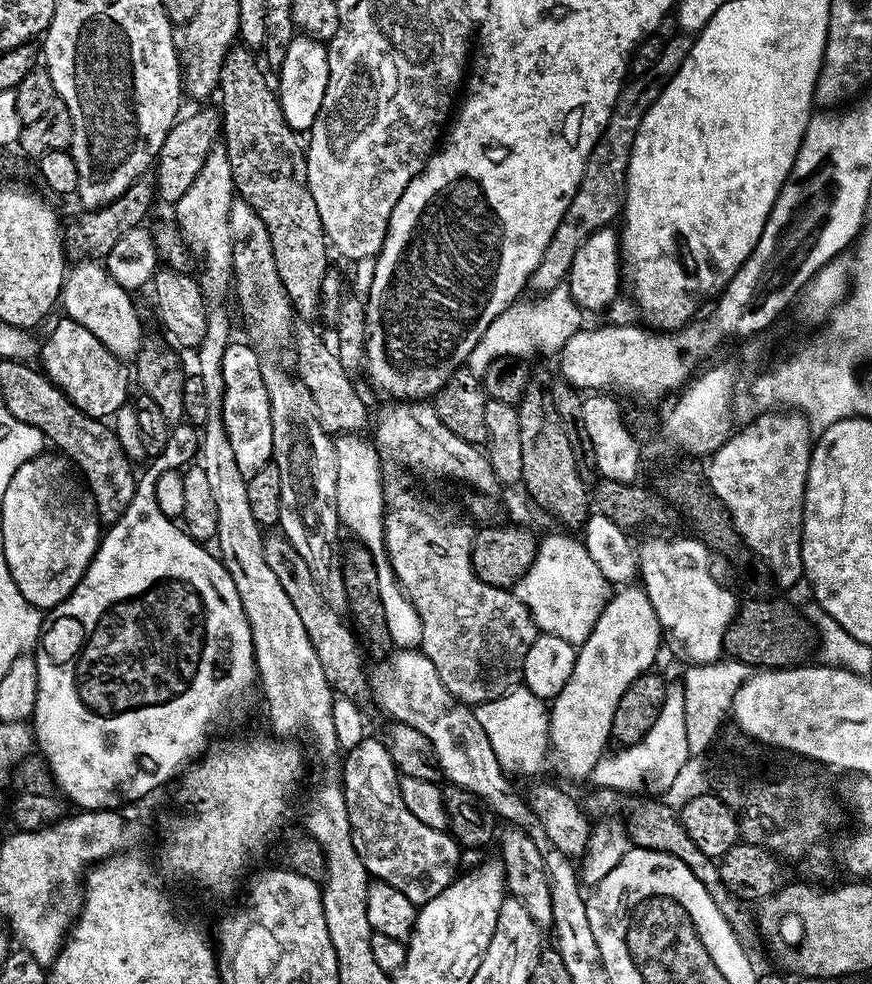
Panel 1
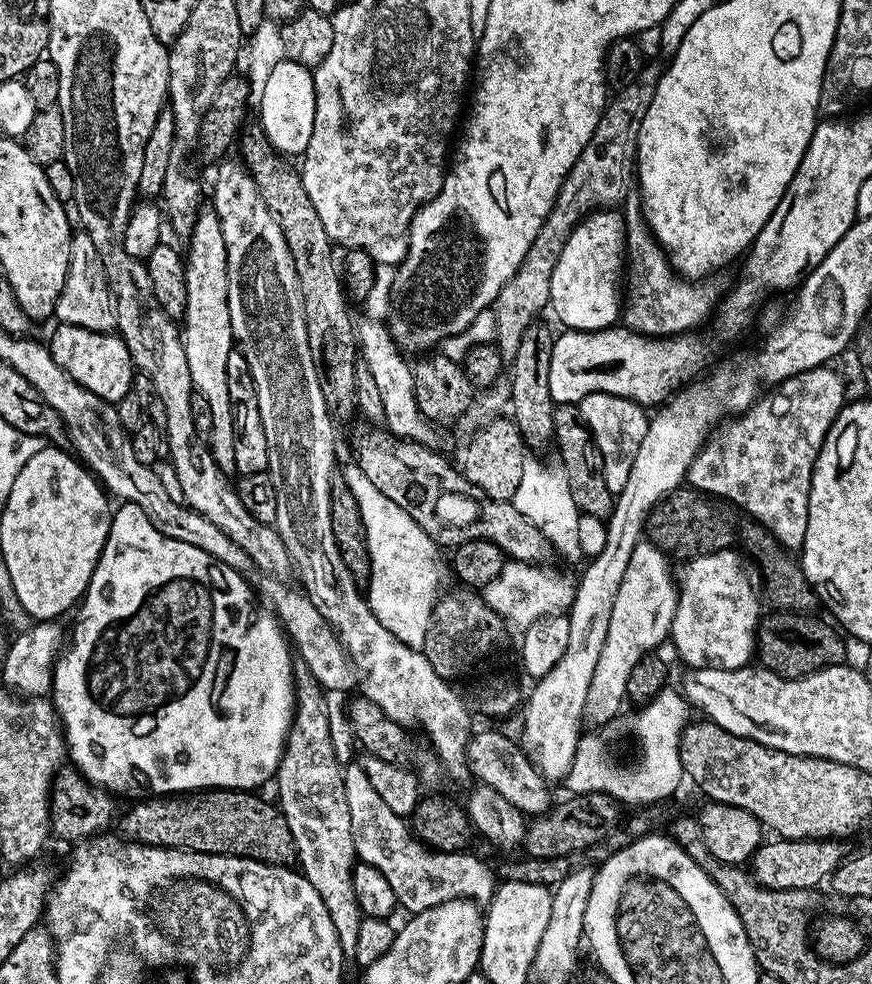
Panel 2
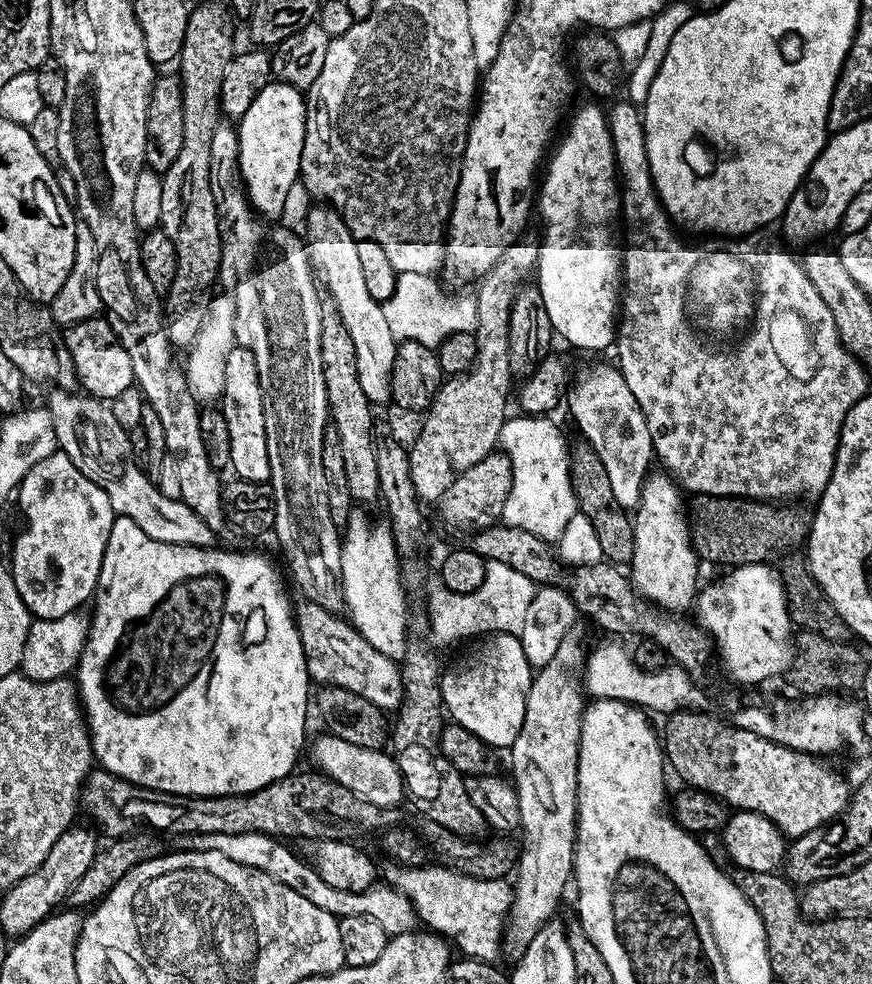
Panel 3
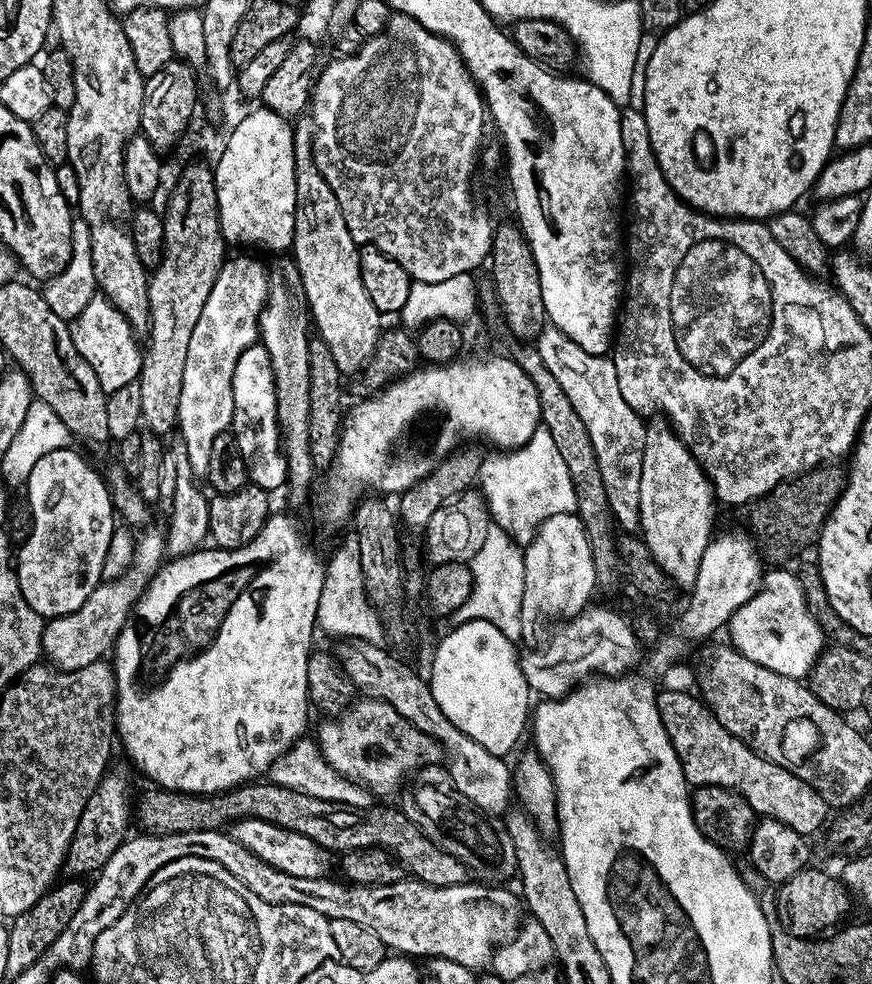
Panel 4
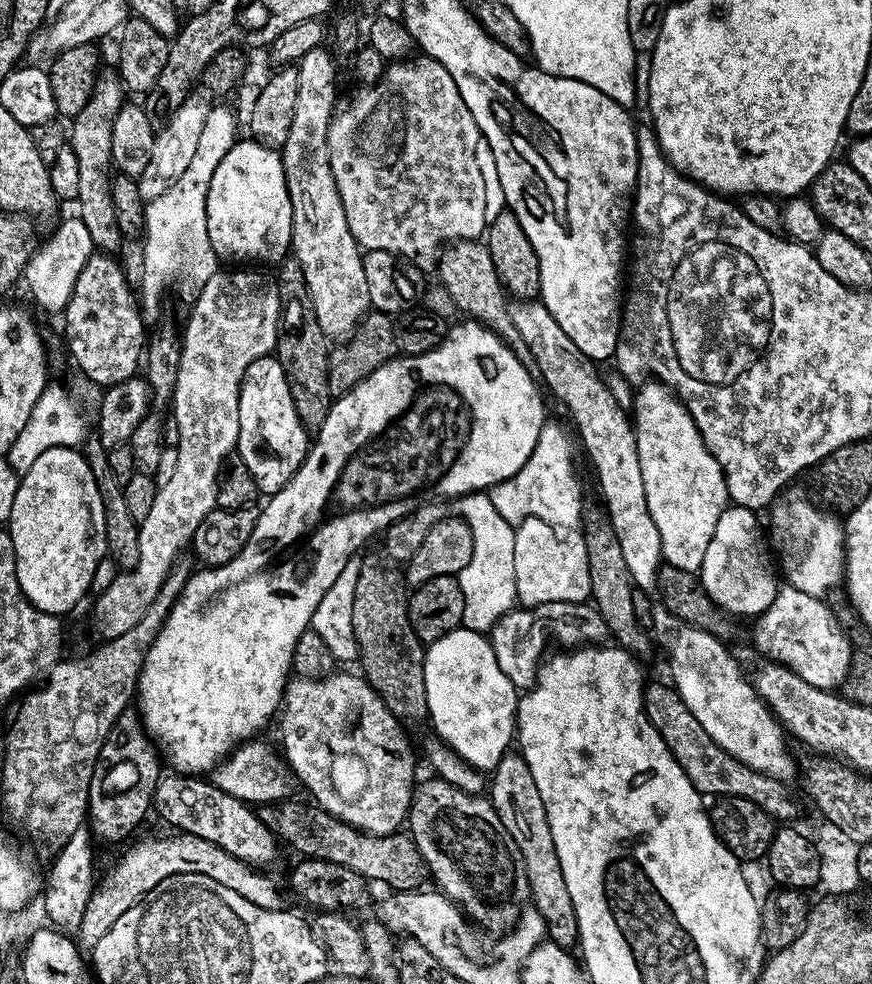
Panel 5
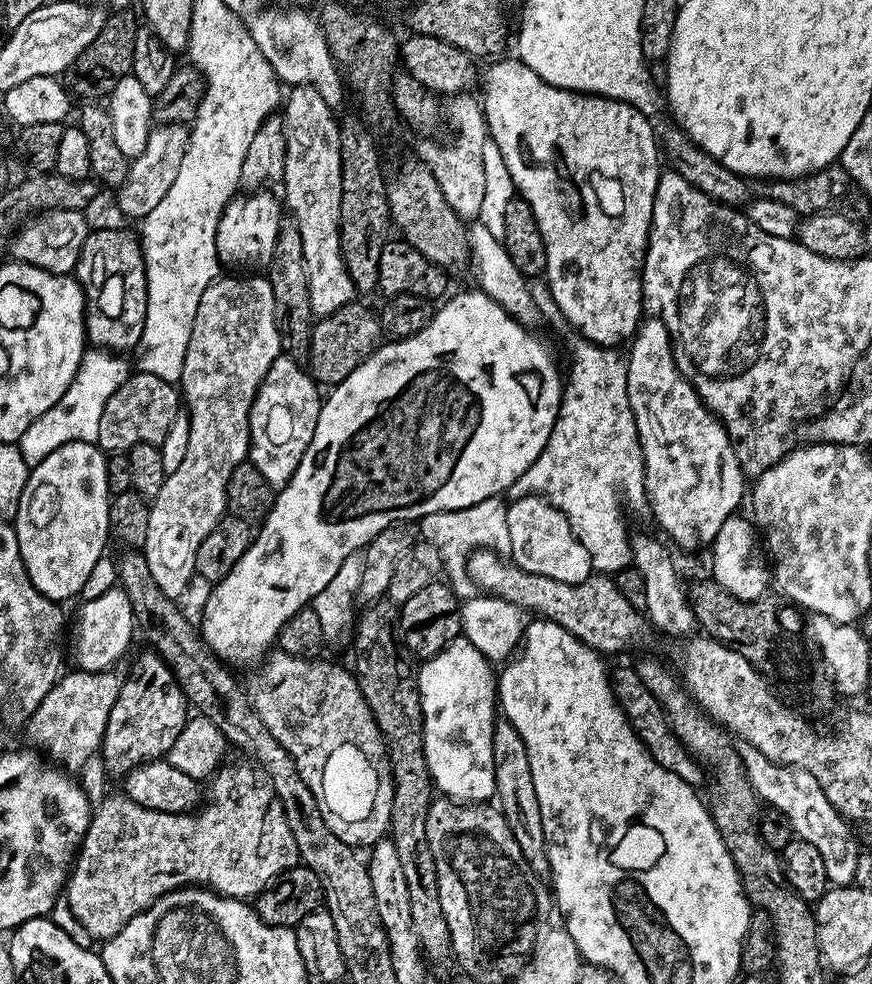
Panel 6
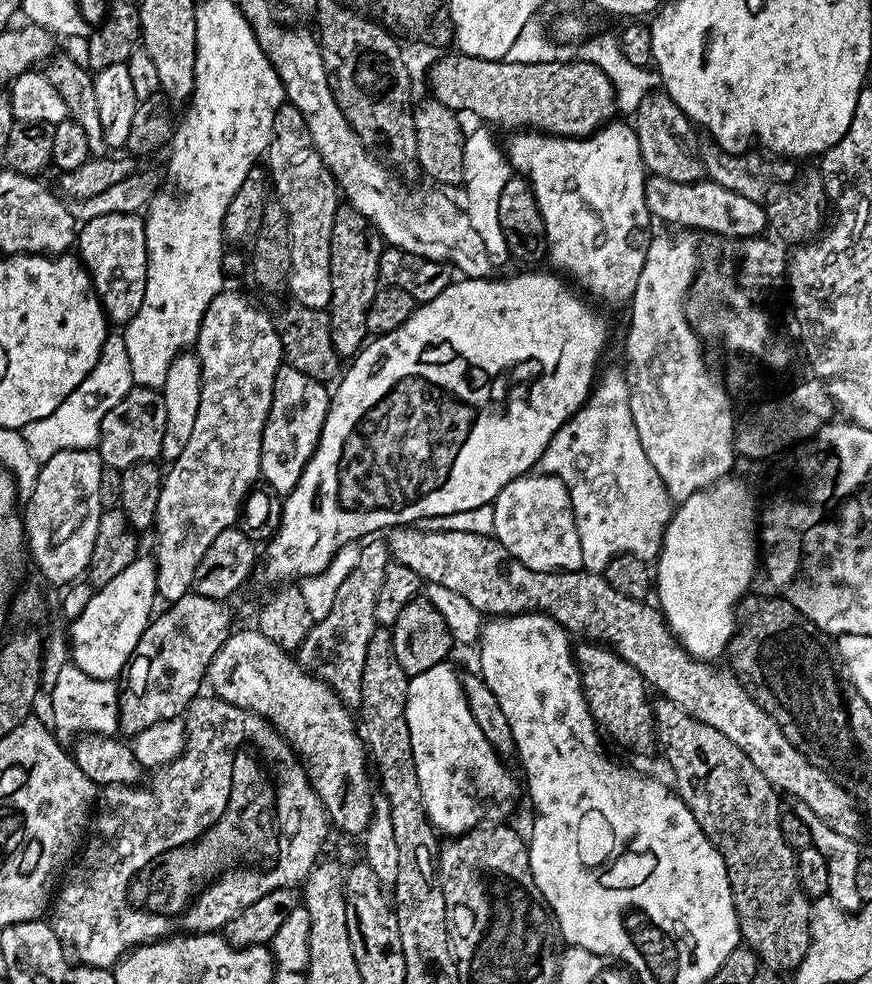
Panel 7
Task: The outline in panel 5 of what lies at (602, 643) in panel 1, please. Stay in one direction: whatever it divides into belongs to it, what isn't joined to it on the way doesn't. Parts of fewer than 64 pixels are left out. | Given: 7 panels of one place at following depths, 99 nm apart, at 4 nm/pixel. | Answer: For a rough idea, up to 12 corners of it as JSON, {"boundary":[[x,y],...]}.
{"boundary":[[641,383],[638,466],[663,563],[699,573],[730,504],[684,403]]}

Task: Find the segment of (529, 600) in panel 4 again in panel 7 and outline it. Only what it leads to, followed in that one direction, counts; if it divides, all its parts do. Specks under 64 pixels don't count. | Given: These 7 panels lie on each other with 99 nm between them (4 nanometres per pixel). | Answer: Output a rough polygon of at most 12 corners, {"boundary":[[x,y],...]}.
{"boundary":[[525,474],[491,503],[494,535],[539,572],[584,567],[570,494]]}

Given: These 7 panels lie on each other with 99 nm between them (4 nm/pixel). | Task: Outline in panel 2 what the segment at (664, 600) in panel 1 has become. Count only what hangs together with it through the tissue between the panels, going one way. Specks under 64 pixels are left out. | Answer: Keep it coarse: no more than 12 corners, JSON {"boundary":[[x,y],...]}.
{"boundary":[[728,548],[679,569],[669,635],[689,669],[757,655],[762,600]]}

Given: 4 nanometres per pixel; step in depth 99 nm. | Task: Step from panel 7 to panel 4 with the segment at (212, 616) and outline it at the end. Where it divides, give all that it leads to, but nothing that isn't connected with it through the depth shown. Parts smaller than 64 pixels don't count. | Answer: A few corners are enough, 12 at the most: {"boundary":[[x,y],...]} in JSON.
{"boundary":[[128,772],[104,773],[78,818],[66,868],[99,873],[134,812]]}

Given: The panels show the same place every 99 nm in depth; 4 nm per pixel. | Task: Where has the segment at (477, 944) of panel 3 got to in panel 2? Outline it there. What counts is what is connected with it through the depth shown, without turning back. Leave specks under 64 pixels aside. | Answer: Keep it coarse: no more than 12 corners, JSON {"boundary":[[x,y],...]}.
{"boundary":[[344,768],[357,857],[405,913],[487,902],[498,887],[471,851],[437,852]]}

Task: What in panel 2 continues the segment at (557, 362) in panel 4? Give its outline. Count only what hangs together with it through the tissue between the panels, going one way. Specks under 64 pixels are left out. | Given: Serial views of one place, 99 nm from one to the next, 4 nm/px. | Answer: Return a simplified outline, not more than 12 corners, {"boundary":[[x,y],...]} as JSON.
{"boundary":[[595,392],[580,400],[606,486],[630,478],[650,419],[641,405]]}

